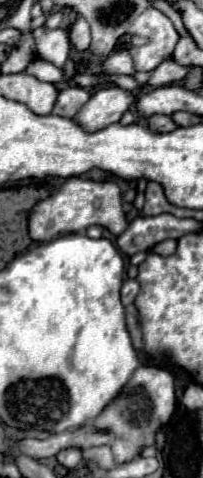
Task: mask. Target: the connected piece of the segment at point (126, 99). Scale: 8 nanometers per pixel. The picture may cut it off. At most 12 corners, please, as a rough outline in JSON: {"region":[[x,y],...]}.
{"region":[[101,87],[73,123],[99,131],[117,123],[133,101],[121,87]]}

